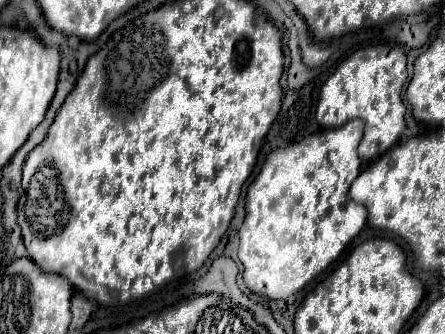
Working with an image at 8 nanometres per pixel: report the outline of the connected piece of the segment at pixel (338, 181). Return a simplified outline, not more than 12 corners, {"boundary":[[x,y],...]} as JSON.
{"boundary":[[363,123],[267,155],[243,281],[289,299],[363,229]]}

